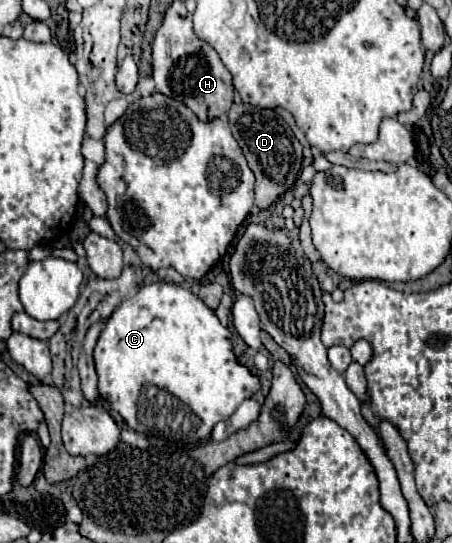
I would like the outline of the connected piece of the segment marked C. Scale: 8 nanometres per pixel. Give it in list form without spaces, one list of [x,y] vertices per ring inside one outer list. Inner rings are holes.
[[[152,282],[142,286],[132,298],[126,298],[112,312],[94,348],[100,396],[110,400],[110,406],[138,434],[174,442],[180,440],[184,444],[210,440],[214,424],[228,420],[242,400],[250,398],[262,388],[260,376],[252,374],[248,366],[238,362],[228,336],[230,330],[220,324],[214,310],[210,310],[190,290],[168,282]]]

